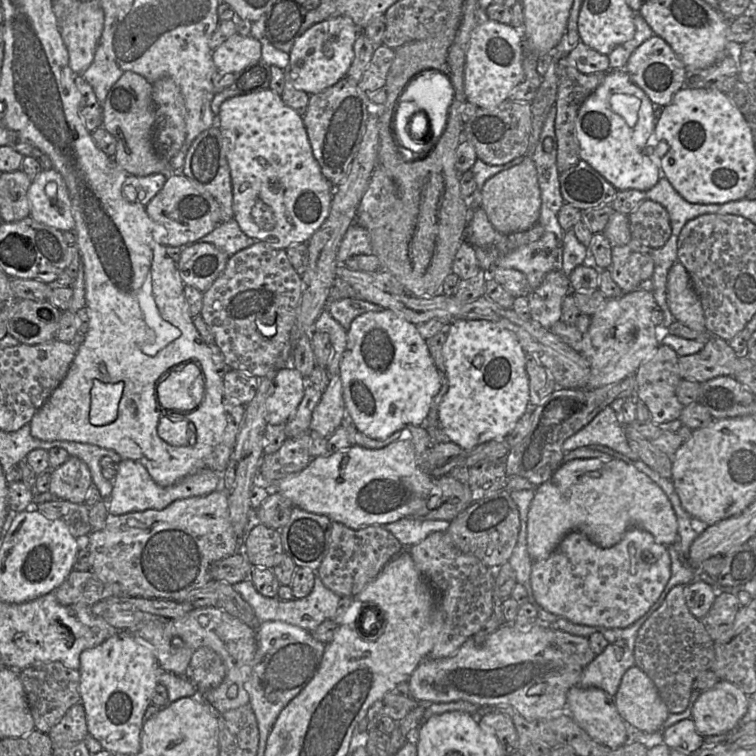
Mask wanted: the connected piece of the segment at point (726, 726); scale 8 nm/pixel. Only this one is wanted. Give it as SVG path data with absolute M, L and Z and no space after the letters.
M719 680L713 688L700 693L691 719L703 737L728 734L739 726L748 705L744 692L726 680Z

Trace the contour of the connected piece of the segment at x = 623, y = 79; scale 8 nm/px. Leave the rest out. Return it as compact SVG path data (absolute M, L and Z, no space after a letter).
M625 69L606 73L603 82L586 99L576 119L580 159L611 183L618 191L636 189L647 192L659 181L659 169L650 157L647 141L657 119L657 108L630 78Z

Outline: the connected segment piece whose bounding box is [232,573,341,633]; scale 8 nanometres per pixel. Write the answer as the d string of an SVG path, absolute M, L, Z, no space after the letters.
M316 573L314 587L312 592L305 598L293 599L291 601L282 601L279 598L268 598L261 595L249 579L232 585L233 589L246 601L260 623L268 621L281 621L294 626L298 626L312 633L320 624L326 620L333 620L338 603L341 597L329 590L321 581Z

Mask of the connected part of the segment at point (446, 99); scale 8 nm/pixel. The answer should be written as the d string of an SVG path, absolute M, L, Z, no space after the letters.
M434 70L433 72L428 72L421 76L409 87L408 91L402 98L402 103L400 104L398 111L400 111L402 117L409 117L407 120L408 124L410 117L412 117L413 114L415 114L415 116L418 114L418 112L416 113L417 109L423 110L428 117L428 121L426 121L426 117L424 116L424 126L420 125L418 128L425 128L427 133L426 140L432 142L433 138L438 138L446 129L449 117L449 106L453 98L454 90L449 78L444 73Z

